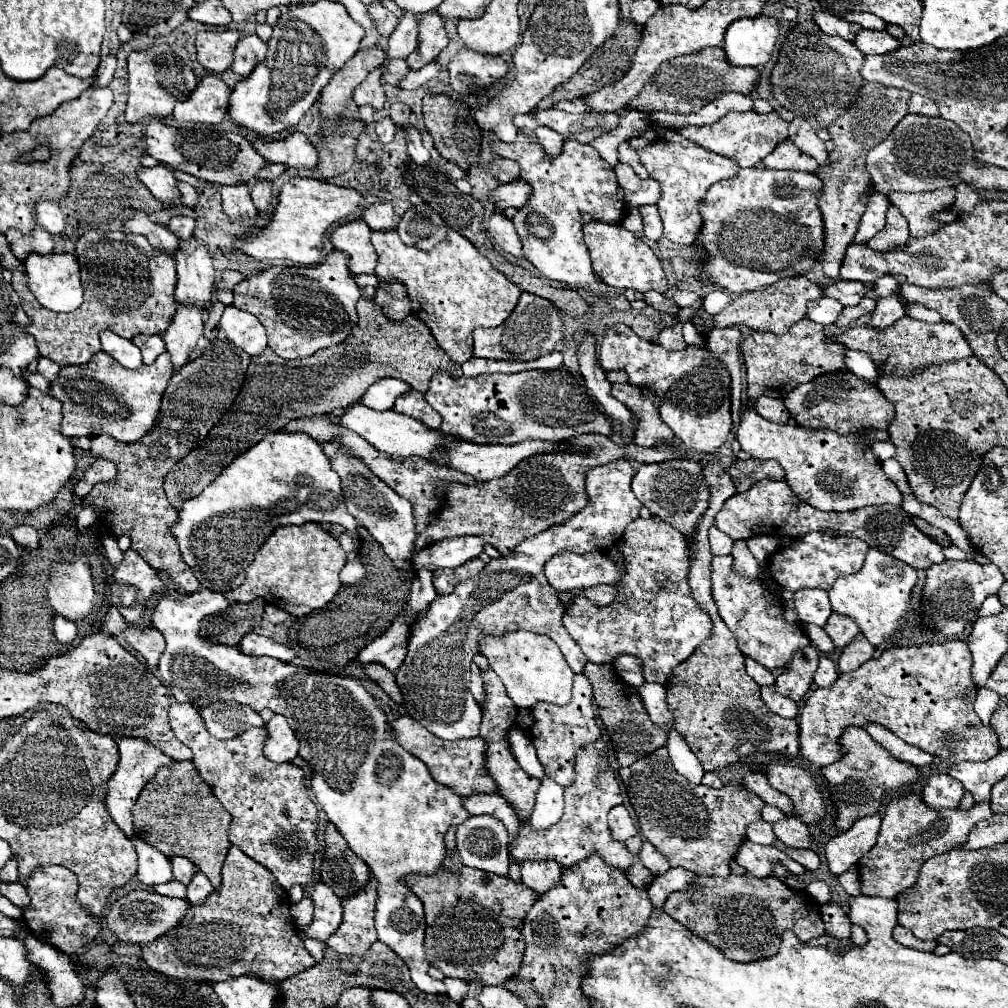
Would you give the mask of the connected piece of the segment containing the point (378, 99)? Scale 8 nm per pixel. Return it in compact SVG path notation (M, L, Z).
M382 63L374 71L370 71L368 77L354 89L356 105L370 103L374 109L382 109L384 107L384 103L386 103L384 85L382 85L382 73L384 71L386 71L386 63Z

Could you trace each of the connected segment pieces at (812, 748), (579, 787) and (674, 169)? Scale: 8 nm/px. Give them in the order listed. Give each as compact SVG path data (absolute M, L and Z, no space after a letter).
M952 639L942 643L914 645L914 647L890 647L882 651L878 659L870 659L862 663L852 673L842 673L834 681L834 685L822 689L818 687L806 701L800 713L800 755L812 767L824 767L828 763L838 761L838 737L846 725L864 727L868 721L876 721L888 727L902 741L920 747L930 755L938 755L950 763L958 761L986 761L1000 751L998 737L992 733L992 727L980 725L980 719L974 713L974 697L976 687L970 679L972 655L964 641Z
M598 739L594 745L588 745L584 751L576 757L576 783L564 789L564 817L552 827L544 831L530 829L528 823L522 823L520 837L516 839L516 849L510 849L512 859L516 861L556 861L562 869L572 869L580 861L584 861L590 855L600 855L606 865L620 869L622 873L628 873L632 867L632 853L626 849L622 841L616 841L612 837L612 831L608 827L608 811L622 803L620 785L612 771L602 771L598 765L598 757L606 755L606 743Z
M650 125L640 135L628 139L628 145L638 153L640 163L648 169L650 177L660 181L662 199L658 201L658 211L664 223L664 237L676 245L692 245L702 227L702 217L698 205L704 199L710 185L732 177L740 167L730 157L718 155L710 149L692 143L680 131Z

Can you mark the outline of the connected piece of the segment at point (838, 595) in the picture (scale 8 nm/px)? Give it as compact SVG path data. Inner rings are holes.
M870 547L866 553L866 559L864 559L864 567L856 575L840 577L834 583L834 587L830 589L832 609L836 613L856 619L862 635L872 645L880 645L880 643L884 643L884 639L888 635L892 635L894 631L898 631L902 627L902 623L904 623L902 617L904 617L906 609L910 607L910 591L912 591L916 579L918 579L916 569L912 569L904 561L898 561L892 555L886 555L886 553Z

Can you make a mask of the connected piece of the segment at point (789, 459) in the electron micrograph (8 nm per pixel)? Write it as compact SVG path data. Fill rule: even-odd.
M746 405L736 439L742 451L746 451L750 457L778 461L786 471L784 479L796 497L820 511L854 511L866 505L902 505L902 493L884 477L880 461L870 451L870 443L876 439L886 441L888 433L868 433L868 441L858 445L856 437L772 423L760 417L752 405Z

